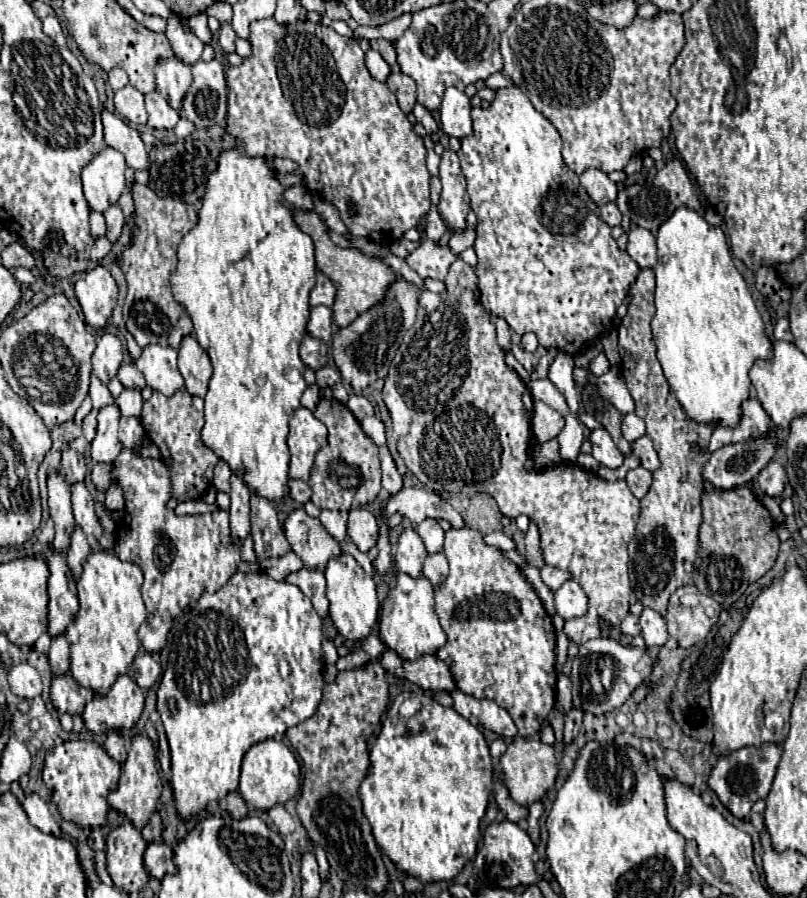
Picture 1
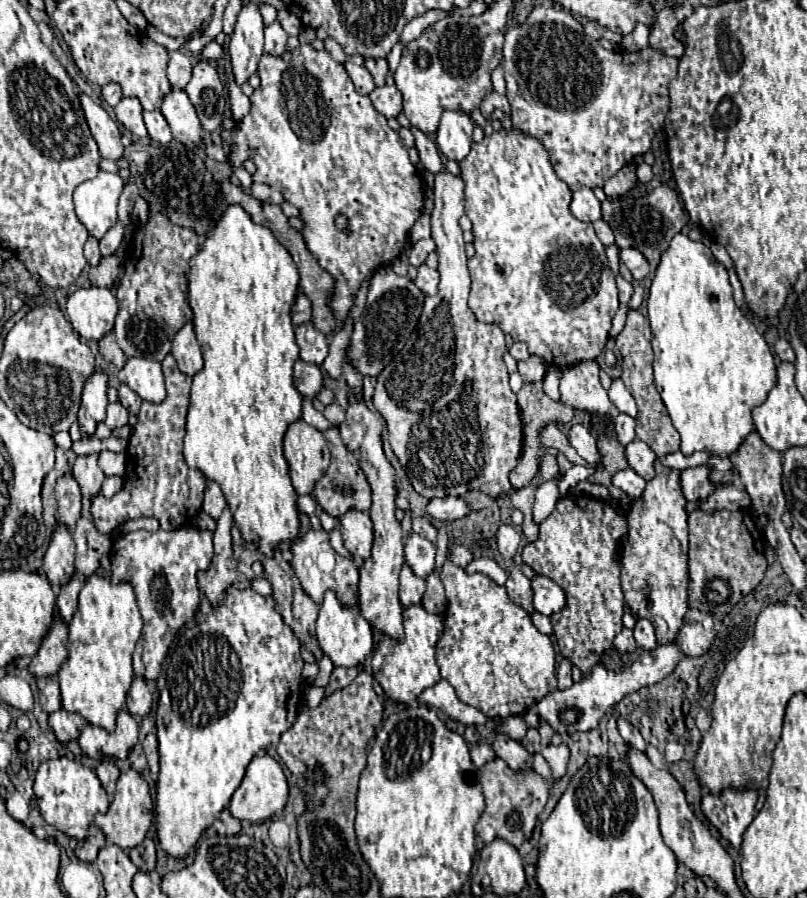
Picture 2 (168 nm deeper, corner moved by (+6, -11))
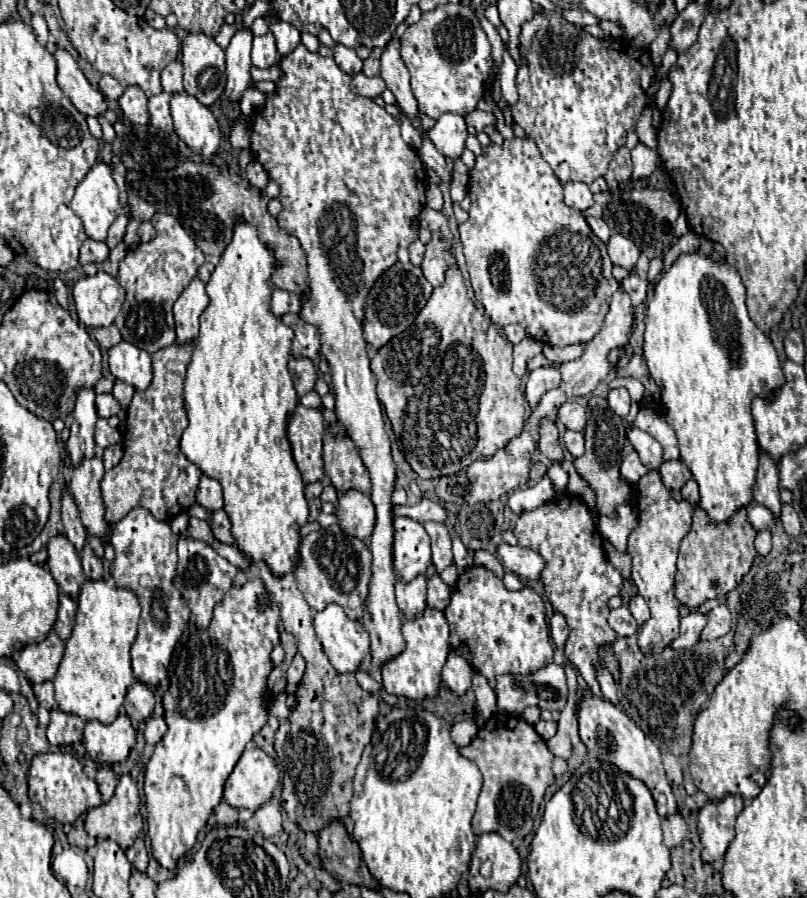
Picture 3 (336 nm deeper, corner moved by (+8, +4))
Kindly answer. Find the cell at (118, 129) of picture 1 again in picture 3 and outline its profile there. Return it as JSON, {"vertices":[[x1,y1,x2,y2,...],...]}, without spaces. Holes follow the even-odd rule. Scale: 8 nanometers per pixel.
{"vertices":[[62,48,56,50,54,58,58,62,58,84,64,90,64,94,72,100,72,104,84,116,94,116,94,118,104,116,108,110,108,102,100,90,90,86,84,72,78,68,76,60]]}

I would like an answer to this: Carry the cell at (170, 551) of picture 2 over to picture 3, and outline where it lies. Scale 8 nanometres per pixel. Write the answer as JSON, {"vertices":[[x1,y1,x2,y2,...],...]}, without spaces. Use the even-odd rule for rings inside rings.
{"vertices":[[132,510,126,518,112,526,110,544,114,546,116,558,110,566,116,586,130,588,136,592,142,614,138,636,132,644,132,670,138,680,144,680,148,686,160,686,168,680,168,664,172,658,172,650,182,630,188,624,190,608,184,596,174,586,176,566,178,566,178,540,184,534,174,534,168,522,156,520,148,510]]}

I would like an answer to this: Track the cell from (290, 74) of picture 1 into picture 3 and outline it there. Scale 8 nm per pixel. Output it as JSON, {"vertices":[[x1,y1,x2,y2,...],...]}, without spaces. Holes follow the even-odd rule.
{"vertices":[[298,44,294,52,290,52,288,56,280,58,278,62,280,70,282,70,282,76,276,80,276,90,274,92,268,92,266,94,266,104,262,110,254,112,252,118,250,118,250,124,252,124,252,154,254,154,254,160,260,162,264,166,264,170,268,172,268,176,280,184,280,196,278,200,282,202,284,210,278,214,278,224,280,228,284,228,288,234,296,236,302,244,302,248,306,250,306,258,308,258,308,274,310,274,310,292,306,296,302,296,304,304,302,304,302,312,300,312,300,318,312,326,316,326,320,330,320,340,322,340,322,354,324,358,328,360,330,368,332,368,332,388,336,392,336,418,338,422,344,426,346,434,352,438,352,442,356,444,362,460,364,460,364,466,368,468,370,472,370,480,372,480,372,502,376,506,376,526,374,526,374,532,370,536,370,544,368,544,368,550,372,554,372,578,370,578,370,586,368,586,368,598,366,598,366,604,364,604,364,614,362,614,362,624,364,628,368,630,370,634,370,650,372,650,372,662,374,666,382,666,384,660,390,660,392,656,400,654,404,650,404,638,402,638,402,632,400,632,400,626,402,626,402,612,400,608,396,606,396,600,394,600,394,580,396,580,396,574,394,574,394,558,392,558,392,544,394,544,394,528,392,528,392,522,394,522,394,514,392,514,392,508,394,508,394,502,392,502,392,492,394,492,394,484,396,484,396,462,392,458,392,452,390,452,390,438,384,430,384,418,382,418,382,406,380,406,380,400,376,396,376,382,374,382,374,376,370,372,370,360,366,356,366,342,362,338,362,316,364,316,364,300,366,300,366,294,368,294,368,288,376,282,376,276,380,276,380,272,384,272,384,268,390,268,394,262,396,262,396,250,398,246,408,246,416,236,418,232,412,228,412,218,416,218,420,214,420,210,424,208,426,204,426,198,424,198,424,192,426,192,426,170,418,158,418,154,402,140,400,136,400,124,382,108,378,106,376,102,372,102,370,98,364,98,364,96,358,96,352,92,352,76,348,76,346,72,342,72,338,68,338,64,334,62,332,56,324,58,320,56,318,52,310,52,306,50,304,44]]}

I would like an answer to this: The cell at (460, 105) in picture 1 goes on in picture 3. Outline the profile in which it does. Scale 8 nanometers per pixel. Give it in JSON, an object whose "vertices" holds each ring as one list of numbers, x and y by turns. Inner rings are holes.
{"vertices":[[446,112,436,120,436,124,428,132,428,136,430,136,432,144,436,144,436,148,440,150,442,156,454,160,464,150,464,142,468,136,466,118,462,114]]}

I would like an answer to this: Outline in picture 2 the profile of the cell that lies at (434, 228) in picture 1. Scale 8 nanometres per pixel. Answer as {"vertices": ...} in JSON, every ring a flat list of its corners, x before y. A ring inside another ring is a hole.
{"vertices":[[428,239,428,241,418,241,418,243,414,243,414,247,412,247,412,253,410,253,410,265,414,265,414,267,420,267,424,261,426,261,426,257,428,257,428,253,430,251,434,251,436,249,436,245,434,245,434,241,432,239]]}

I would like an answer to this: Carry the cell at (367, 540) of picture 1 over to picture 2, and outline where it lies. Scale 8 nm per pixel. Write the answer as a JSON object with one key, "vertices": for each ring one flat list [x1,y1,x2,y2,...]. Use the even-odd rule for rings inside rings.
{"vertices":[[348,511,340,521,340,533,344,539,344,547,356,559,368,559,372,549,372,519,362,511]]}

